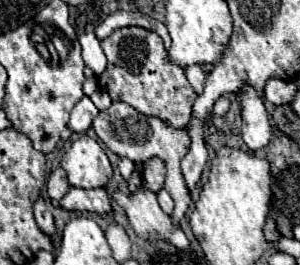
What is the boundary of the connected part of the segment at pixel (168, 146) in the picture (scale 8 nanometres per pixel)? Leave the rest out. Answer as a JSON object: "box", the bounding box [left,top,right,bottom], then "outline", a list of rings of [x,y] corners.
{"box":[92,101,190,225],"outline":[[[116,101],[110,105],[110,109],[100,111],[98,117],[94,119],[92,127],[94,127],[98,139],[118,157],[126,157],[134,163],[144,163],[152,157],[158,157],[164,161],[164,165],[166,165],[164,189],[172,195],[172,199],[176,203],[174,213],[172,213],[172,221],[174,221],[174,225],[180,225],[180,221],[184,219],[188,205],[190,205],[190,193],[188,193],[184,179],[182,179],[182,173],[180,173],[180,161],[186,155],[186,149],[190,147],[188,129],[186,127],[174,129],[170,123],[166,123],[158,117],[146,117],[122,101]]]}

